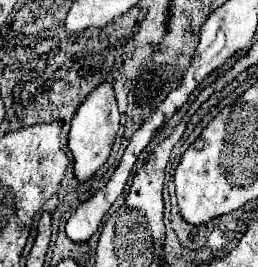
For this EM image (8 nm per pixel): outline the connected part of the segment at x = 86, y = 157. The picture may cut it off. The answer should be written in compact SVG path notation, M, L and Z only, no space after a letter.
M103 81L83 99L71 121L69 149L75 157L75 177L79 181L87 181L107 161L117 131L119 131L119 111L115 103L115 93L111 83Z

